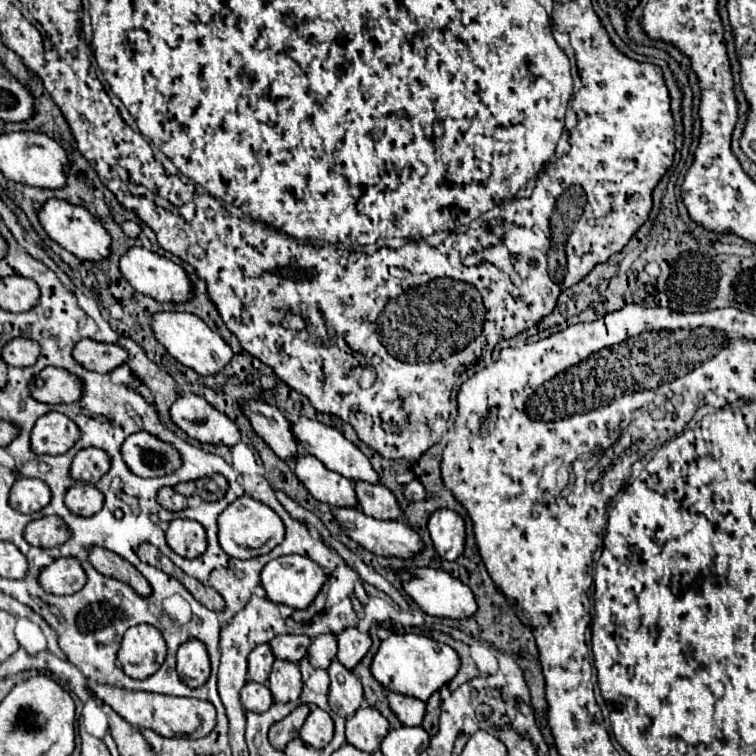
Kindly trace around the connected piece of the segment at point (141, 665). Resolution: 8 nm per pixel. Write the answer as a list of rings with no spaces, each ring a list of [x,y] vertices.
[[[138,624],[124,632],[118,662],[126,676],[144,680],[152,676],[166,658],[166,642],[150,624]]]

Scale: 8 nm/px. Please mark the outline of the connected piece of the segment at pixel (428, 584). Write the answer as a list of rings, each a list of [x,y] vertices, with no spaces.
[[[414,568],[400,574],[404,590],[412,596],[412,600],[430,616],[442,616],[442,618],[470,618],[474,612],[478,612],[478,604],[474,600],[472,590],[462,584],[458,578],[446,574],[444,570],[434,568]]]

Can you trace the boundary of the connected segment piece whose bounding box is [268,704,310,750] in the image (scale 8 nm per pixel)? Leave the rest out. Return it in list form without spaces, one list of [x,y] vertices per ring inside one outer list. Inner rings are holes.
[[[300,704],[298,708],[294,708],[294,712],[290,712],[286,718],[282,718],[280,722],[276,722],[270,728],[270,744],[278,750],[284,750],[286,744],[294,738],[298,738],[302,724],[306,722],[306,716],[310,714],[310,706],[308,704]]]

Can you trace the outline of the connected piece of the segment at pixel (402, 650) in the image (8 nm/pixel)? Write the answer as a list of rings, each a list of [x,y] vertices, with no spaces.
[[[392,634],[382,640],[374,660],[372,674],[374,678],[390,692],[414,696],[420,700],[428,700],[436,690],[448,684],[460,670],[460,656],[448,644],[440,644],[422,634]]]

